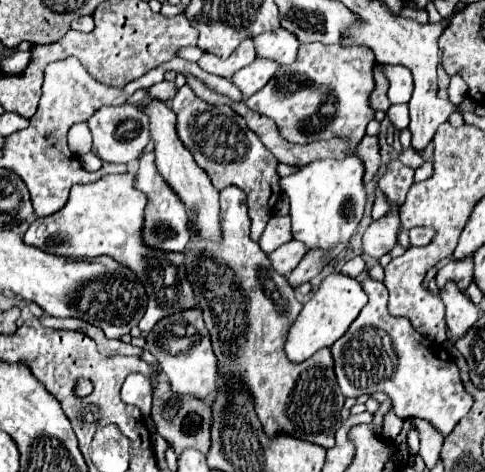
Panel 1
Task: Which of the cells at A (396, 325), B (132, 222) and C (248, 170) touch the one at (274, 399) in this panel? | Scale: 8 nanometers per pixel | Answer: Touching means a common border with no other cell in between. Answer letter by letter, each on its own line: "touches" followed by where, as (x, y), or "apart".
A: touches (334, 373)
B: touches (188, 280)
C: touches (246, 207)

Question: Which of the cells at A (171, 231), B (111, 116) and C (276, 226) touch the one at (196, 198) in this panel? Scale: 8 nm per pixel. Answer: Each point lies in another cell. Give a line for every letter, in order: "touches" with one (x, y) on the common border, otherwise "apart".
A: touches (169, 185)
B: touches (149, 123)
C: apart

